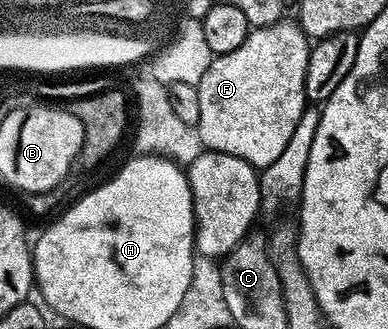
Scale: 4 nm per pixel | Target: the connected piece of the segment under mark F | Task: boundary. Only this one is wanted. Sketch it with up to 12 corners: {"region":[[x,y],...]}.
{"region":[[255,28],[197,89],[203,149],[263,170],[305,111],[311,41]]}

